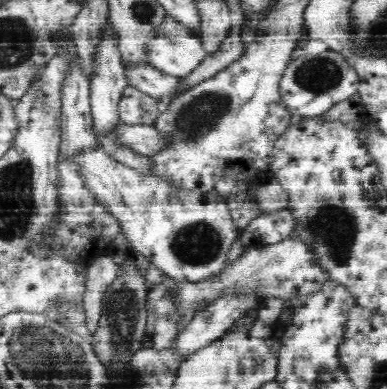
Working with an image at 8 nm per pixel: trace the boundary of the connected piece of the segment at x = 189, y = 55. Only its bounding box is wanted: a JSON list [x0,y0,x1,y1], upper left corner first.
[149,16,208,76]

